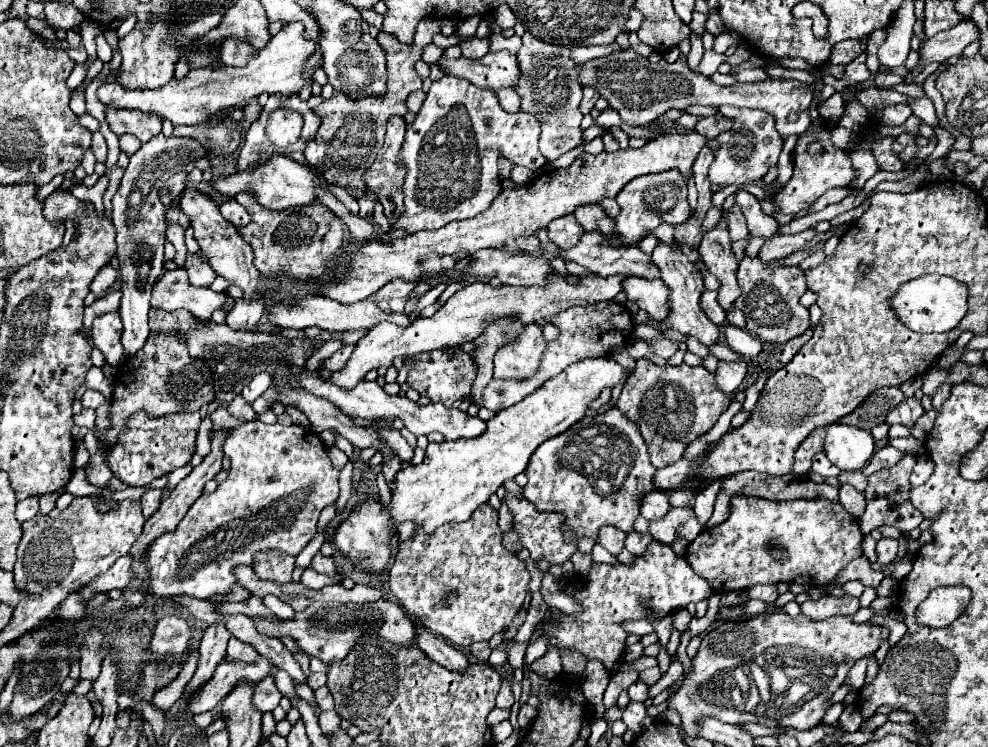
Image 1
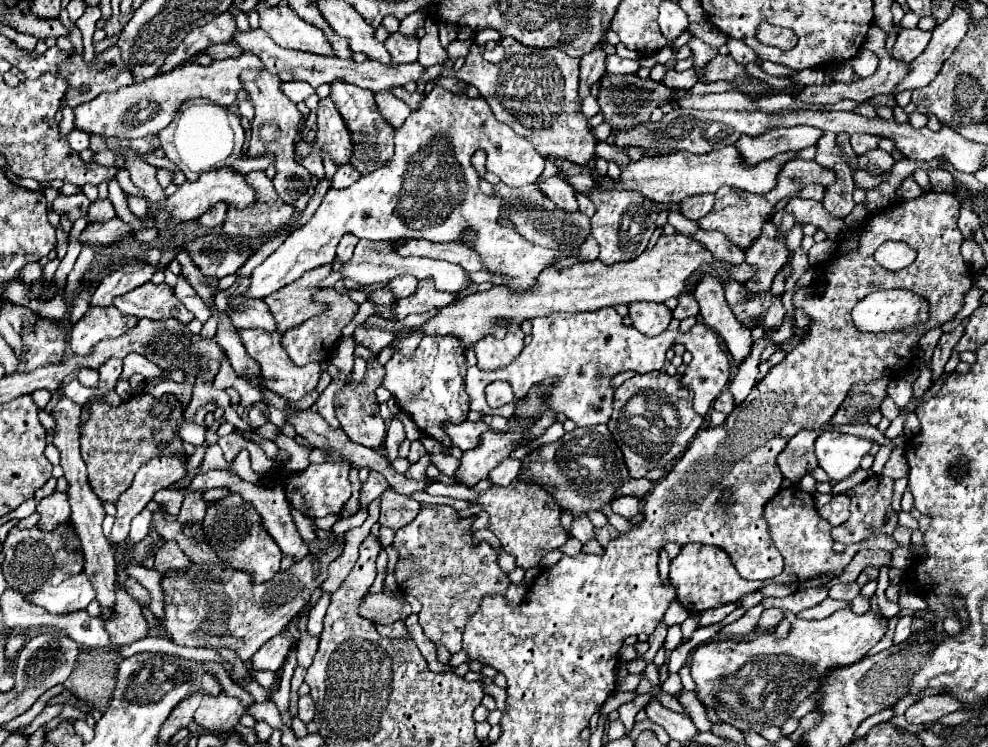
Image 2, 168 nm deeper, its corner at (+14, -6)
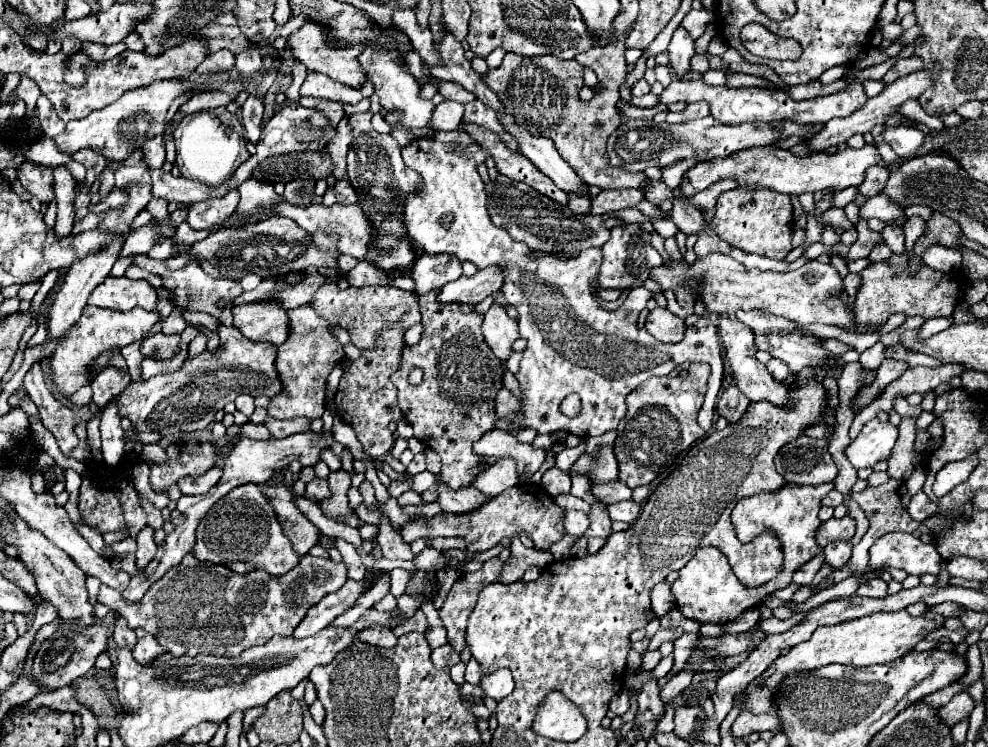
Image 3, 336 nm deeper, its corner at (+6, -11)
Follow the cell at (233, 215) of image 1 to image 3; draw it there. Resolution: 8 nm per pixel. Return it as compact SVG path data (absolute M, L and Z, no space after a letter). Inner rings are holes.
M236 189L220 199L206 199L206 201L194 203L194 205L190 205L186 223L192 229L214 229L216 225L220 225L234 213L236 203L238 203Z

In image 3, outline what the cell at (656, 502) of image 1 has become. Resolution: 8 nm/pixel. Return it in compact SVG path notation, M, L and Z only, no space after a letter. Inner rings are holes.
M624 501L624 503L614 503L608 507L610 519L612 521L626 521L626 523L634 523L640 515L640 503L636 501Z

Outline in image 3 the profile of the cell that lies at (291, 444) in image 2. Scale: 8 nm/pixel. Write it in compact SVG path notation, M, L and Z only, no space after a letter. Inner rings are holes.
M246 423L242 427L242 435L244 437L252 437L252 439L266 439L266 441L272 439L270 431L264 425L254 425L254 423Z

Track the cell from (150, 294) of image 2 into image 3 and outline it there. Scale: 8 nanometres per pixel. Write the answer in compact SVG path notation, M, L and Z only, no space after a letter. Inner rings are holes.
M108 277L96 291L92 291L88 303L96 307L130 311L134 307L144 307L148 311L156 309L156 289L148 281L132 281L128 277Z

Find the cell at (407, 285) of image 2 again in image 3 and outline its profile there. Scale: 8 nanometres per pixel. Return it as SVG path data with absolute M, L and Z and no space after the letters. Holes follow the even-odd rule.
M420 255L412 267L414 293L418 297L430 293L436 287L446 285L462 275L462 265L456 255Z

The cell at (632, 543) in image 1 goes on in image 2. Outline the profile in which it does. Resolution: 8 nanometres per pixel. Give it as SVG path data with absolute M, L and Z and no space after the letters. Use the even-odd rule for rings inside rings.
M606 524L602 528L596 528L596 540L600 542L600 546L606 546L612 538L616 538L616 534L618 534L618 530L610 524Z

